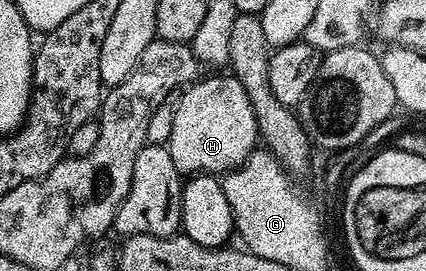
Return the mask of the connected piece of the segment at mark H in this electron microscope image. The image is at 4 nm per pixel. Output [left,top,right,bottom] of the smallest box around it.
[165,73,261,177]

